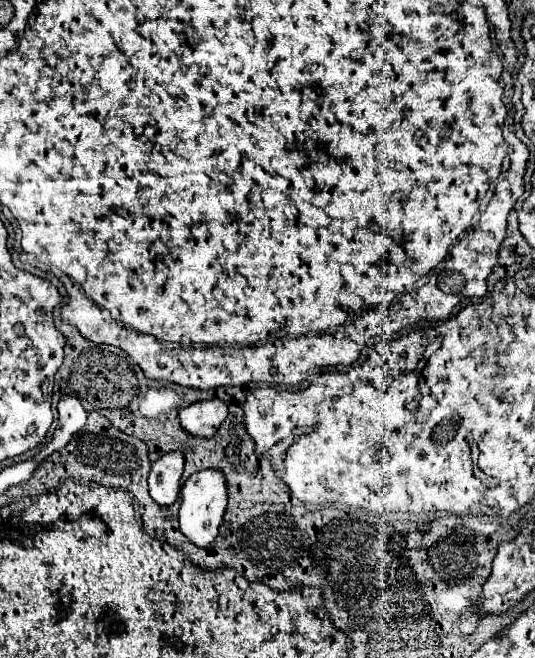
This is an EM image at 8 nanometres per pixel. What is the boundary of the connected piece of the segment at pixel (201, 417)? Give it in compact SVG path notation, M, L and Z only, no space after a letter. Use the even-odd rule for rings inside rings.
M219 399L197 401L189 407L179 409L179 425L193 437L213 437L227 417L227 405Z

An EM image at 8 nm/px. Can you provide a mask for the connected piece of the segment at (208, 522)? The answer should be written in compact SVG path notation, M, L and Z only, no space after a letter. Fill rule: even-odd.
M205 469L199 473L193 473L183 489L181 489L181 509L179 509L179 529L181 533L195 545L195 547L209 547L213 539L219 533L219 525L223 521L227 505L227 489L225 489L225 479L221 471L217 469Z

